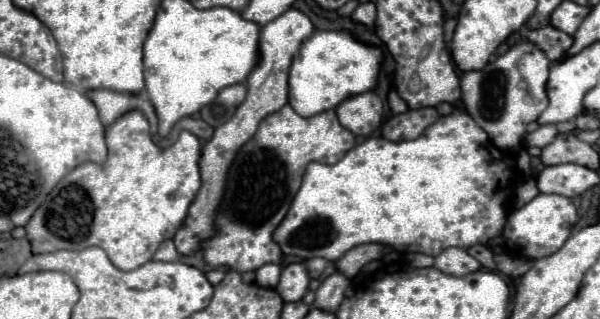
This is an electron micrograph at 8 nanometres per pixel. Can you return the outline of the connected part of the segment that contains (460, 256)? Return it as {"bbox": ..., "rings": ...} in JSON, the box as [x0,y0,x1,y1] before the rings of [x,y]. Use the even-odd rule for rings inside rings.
{"bbox":[435,247,481,277],"rings":[[[449,247],[441,255],[435,257],[435,267],[441,269],[443,273],[463,277],[465,273],[473,273],[481,269],[481,263],[473,259],[465,249],[459,247]]]}

